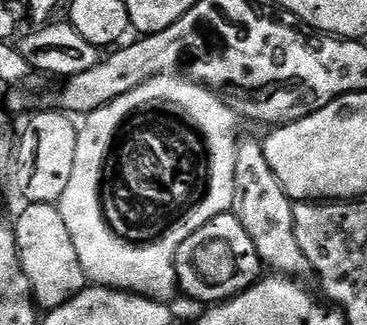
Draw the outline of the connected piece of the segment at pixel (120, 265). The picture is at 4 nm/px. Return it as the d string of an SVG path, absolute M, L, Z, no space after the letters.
M173 75L152 77L147 79L135 91L127 91L127 95L119 95L111 103L99 107L99 111L88 114L85 122L80 122L77 131L77 146L75 147L75 167L71 171L71 180L67 182L67 191L63 191L59 208L63 215L63 223L67 223L67 231L71 231L71 243L75 243L75 252L79 254L79 263L83 263L86 278L94 286L102 289L122 289L124 293L137 293L140 297L149 297L153 301L170 300L177 288L177 252L179 243L199 227L203 227L215 215L227 213L233 207L233 192L235 191L235 163L237 162L237 121L232 109L211 89L203 85L194 85L188 79L178 79Z

